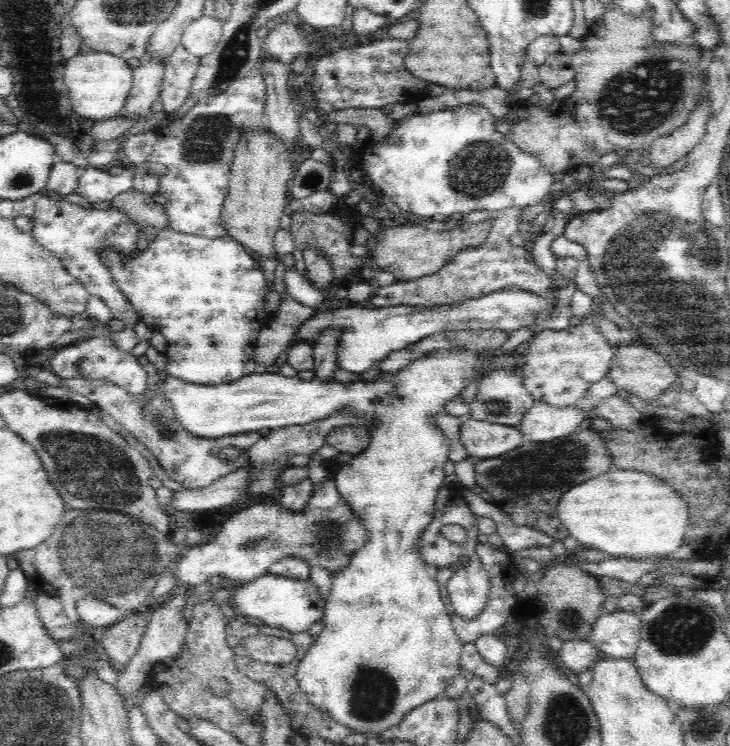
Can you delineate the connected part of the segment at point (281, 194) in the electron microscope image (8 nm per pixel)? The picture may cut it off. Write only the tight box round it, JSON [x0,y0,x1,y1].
[220,130,293,258]

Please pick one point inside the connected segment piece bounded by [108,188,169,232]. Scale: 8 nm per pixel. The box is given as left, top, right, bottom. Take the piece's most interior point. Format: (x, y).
(140, 208)

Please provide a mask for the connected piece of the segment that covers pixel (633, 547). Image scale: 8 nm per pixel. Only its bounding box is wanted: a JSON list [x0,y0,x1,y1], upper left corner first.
[557,469,690,561]

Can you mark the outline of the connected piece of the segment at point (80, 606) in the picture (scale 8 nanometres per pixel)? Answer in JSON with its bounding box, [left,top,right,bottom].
[76,595,125,628]

